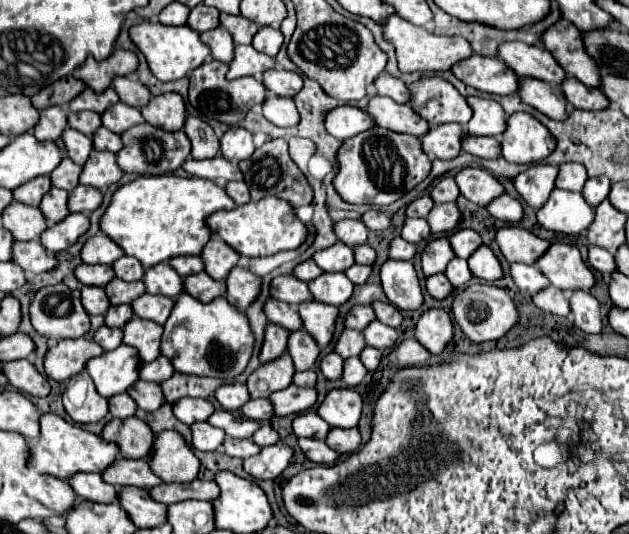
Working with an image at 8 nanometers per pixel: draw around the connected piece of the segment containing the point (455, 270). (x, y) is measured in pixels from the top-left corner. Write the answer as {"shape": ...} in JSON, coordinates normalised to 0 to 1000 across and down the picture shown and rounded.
{"shape":[[[720,483],[720,487],[711,494],[711,502],[707,502],[707,517],[711,517],[711,524],[714,524],[714,528],[717,528],[723,539],[739,536],[739,532],[749,524],[742,487]]]}

